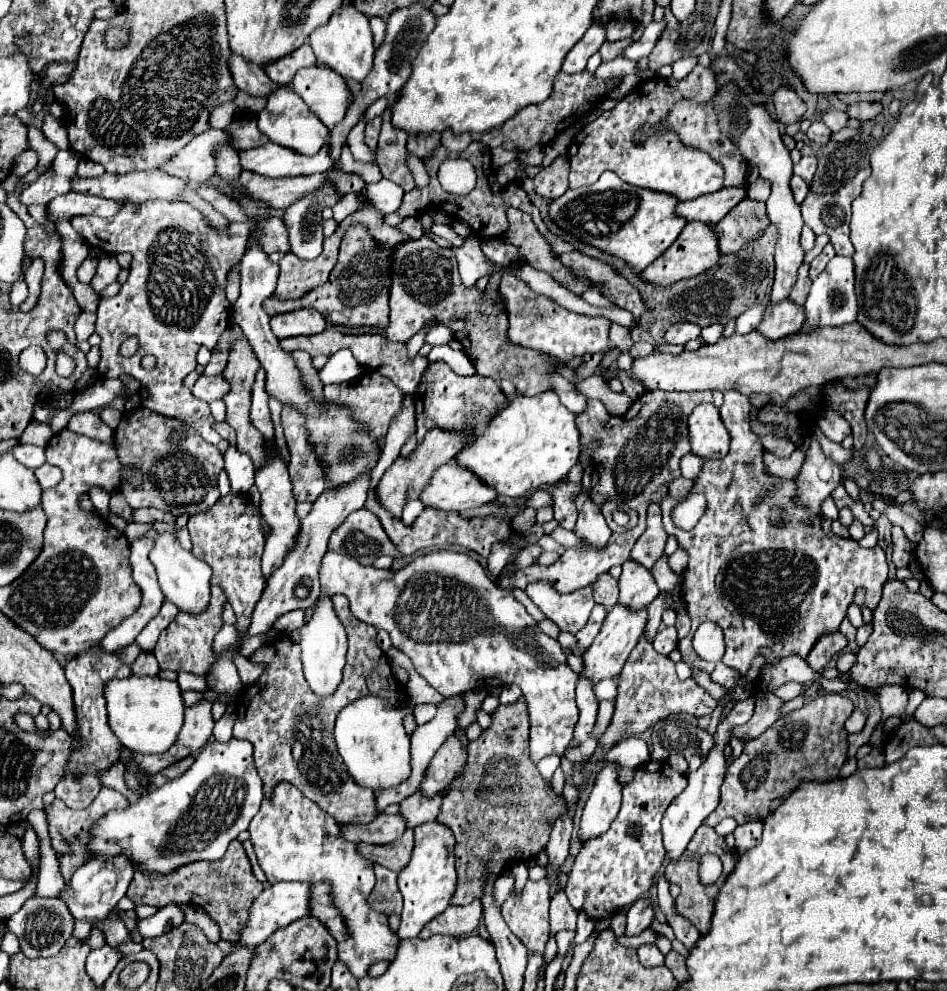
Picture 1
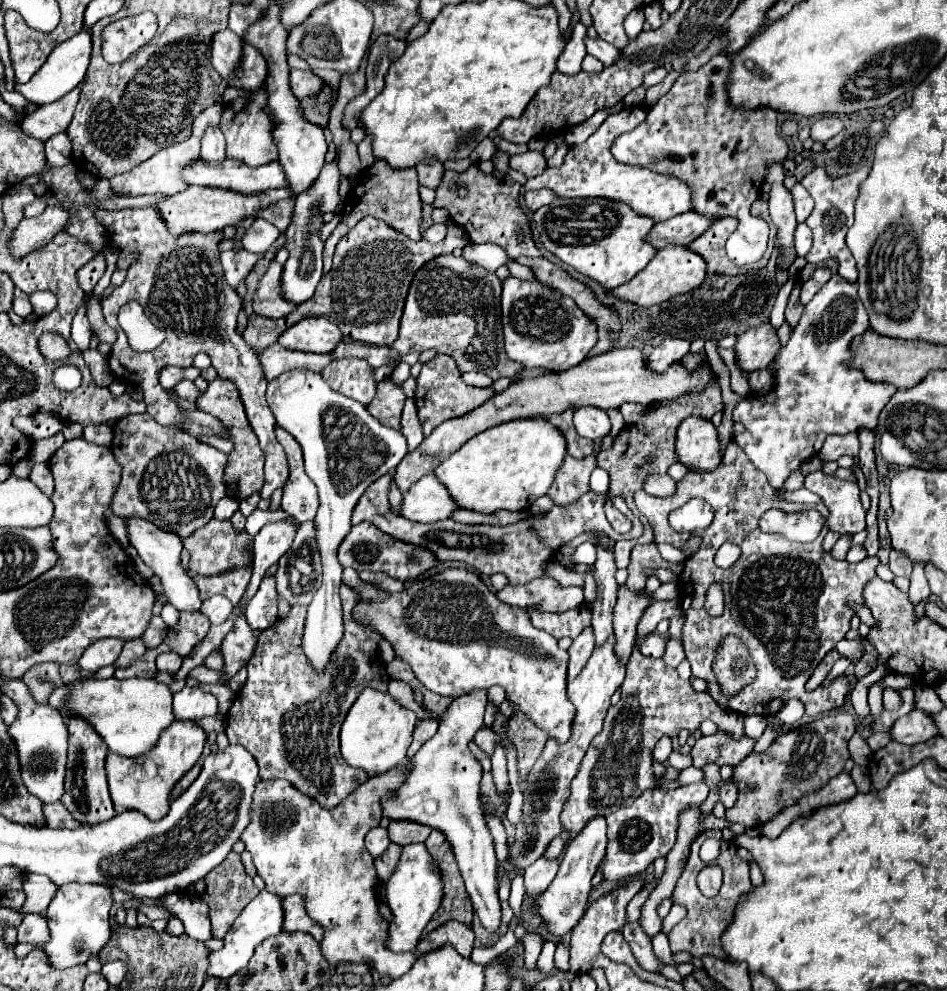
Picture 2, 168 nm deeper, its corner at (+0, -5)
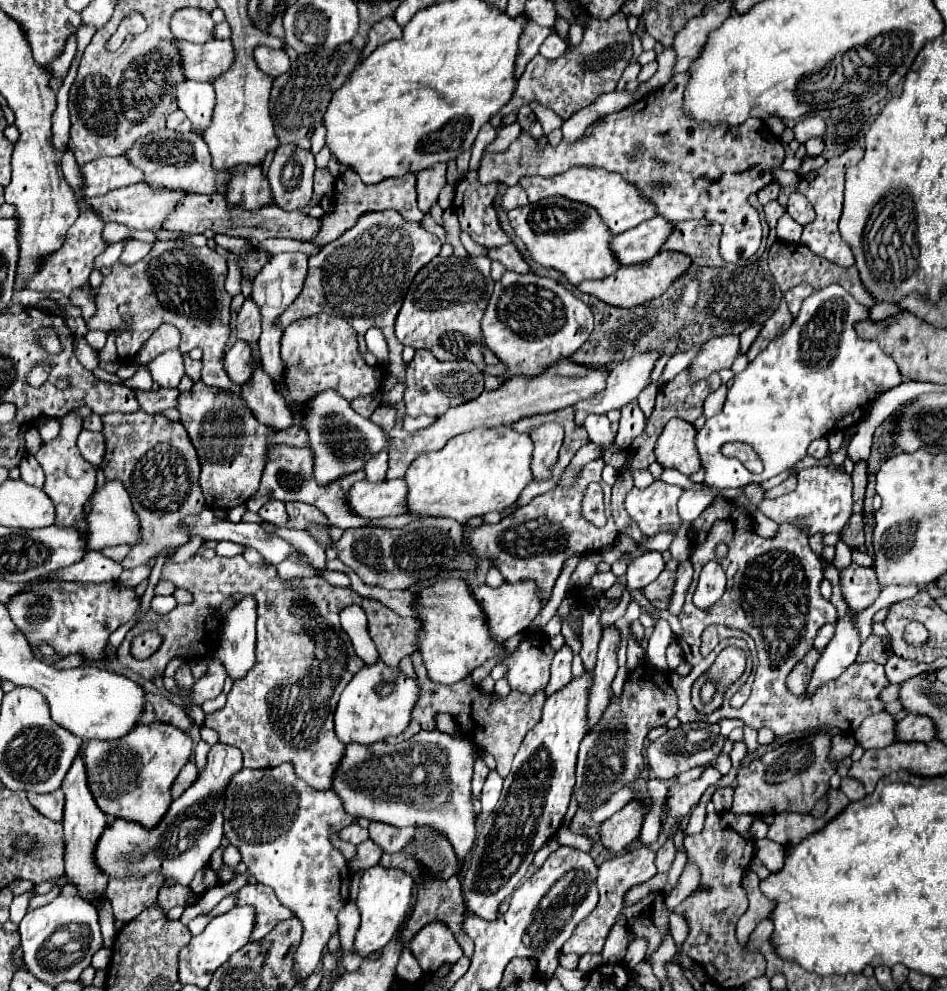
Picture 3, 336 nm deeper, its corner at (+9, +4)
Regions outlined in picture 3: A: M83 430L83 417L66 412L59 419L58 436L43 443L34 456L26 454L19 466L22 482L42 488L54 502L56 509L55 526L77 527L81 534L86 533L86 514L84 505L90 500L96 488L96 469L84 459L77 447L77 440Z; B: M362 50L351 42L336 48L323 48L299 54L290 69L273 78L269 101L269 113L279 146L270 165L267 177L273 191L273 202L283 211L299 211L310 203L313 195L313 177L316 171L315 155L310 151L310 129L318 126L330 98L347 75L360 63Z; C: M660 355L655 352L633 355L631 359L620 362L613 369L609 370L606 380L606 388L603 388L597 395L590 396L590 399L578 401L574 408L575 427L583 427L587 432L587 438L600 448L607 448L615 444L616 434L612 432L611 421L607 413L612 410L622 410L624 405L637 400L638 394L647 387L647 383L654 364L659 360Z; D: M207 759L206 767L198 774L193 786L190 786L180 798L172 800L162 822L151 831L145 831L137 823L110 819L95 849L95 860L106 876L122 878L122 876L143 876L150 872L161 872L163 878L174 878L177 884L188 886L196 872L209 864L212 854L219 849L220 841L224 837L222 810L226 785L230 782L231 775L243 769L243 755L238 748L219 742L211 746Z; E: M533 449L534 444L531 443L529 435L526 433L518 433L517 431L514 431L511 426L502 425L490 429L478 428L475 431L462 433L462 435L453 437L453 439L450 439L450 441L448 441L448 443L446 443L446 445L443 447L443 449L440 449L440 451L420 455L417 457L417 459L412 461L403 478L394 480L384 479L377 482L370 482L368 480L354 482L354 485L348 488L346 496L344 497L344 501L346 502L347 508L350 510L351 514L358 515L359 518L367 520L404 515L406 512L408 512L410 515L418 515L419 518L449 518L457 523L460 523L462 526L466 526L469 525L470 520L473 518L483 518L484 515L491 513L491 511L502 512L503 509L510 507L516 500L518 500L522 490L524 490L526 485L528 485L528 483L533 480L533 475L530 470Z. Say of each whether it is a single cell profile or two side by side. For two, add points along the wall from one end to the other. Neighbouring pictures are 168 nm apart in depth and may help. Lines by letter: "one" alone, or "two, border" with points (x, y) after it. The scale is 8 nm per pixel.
A: two, border (34, 456), (44, 473), (42, 487)
B: two, border (279, 144), (293, 143), (302, 149), (309, 150)
C: two, border (606, 414), (591, 413), (583, 421), (583, 426)
D: one
E: two, border (403, 477), (406, 486), (405, 506), (407, 511)

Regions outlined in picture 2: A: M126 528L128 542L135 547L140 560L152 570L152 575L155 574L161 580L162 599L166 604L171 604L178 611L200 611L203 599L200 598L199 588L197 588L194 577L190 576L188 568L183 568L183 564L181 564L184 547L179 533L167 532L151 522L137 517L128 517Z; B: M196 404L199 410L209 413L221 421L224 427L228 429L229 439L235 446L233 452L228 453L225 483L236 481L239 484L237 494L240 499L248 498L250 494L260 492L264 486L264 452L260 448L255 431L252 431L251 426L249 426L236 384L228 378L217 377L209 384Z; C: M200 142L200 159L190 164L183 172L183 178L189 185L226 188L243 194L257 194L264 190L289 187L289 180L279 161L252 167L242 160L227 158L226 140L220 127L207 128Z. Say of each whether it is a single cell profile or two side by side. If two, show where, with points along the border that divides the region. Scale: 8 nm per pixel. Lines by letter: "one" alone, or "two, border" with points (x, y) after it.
A: one
B: one
C: two, border (199, 159), (205, 162), (226, 159)

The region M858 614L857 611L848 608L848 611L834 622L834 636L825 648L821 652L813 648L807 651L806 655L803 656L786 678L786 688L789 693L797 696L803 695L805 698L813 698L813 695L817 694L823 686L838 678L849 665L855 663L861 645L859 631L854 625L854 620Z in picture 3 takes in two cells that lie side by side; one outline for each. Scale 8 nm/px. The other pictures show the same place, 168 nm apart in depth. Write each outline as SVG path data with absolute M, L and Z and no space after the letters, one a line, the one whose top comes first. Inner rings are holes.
M848 608L848 611L834 622L835 633L831 641L820 652L811 677L807 680L805 698L813 698L823 686L838 678L849 665L855 663L861 641L854 620L858 612Z
M810 649L800 662L790 671L786 678L786 688L791 694L800 696L806 690L807 680L811 677L811 672L814 671L816 662L819 659L820 652L816 649Z

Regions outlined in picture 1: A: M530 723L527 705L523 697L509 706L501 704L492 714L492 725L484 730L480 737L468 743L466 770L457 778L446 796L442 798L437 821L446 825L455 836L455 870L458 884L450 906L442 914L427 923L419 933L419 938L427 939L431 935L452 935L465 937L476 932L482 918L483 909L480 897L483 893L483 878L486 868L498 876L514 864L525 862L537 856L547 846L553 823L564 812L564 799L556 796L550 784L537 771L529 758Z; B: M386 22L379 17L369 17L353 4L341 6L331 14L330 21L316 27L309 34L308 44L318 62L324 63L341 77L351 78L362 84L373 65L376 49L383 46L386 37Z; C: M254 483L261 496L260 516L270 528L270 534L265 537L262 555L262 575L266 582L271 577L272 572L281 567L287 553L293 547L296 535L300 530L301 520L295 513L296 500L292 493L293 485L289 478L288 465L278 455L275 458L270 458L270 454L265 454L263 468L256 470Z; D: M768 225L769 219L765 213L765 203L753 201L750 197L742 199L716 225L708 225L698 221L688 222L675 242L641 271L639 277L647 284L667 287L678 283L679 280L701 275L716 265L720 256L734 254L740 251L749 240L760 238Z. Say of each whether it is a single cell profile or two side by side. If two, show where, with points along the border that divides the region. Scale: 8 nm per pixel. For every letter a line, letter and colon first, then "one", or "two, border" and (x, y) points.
A: two, border (479, 900), (476, 899), (469, 904), (450, 905)
B: two, border (369, 18), (368, 22), (375, 50)
C: one
D: two, border (712, 225), (715, 240), (720, 255)

